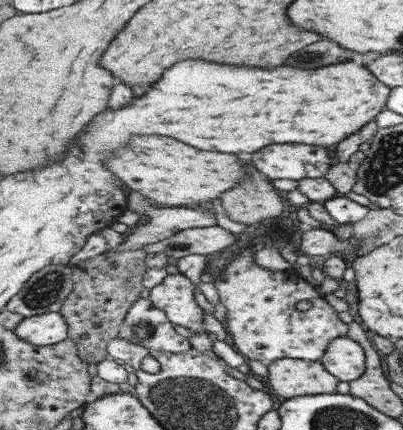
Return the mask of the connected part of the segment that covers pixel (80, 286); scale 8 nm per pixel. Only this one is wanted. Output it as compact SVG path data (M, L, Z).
M146 250L108 251L95 256L89 261L77 265L67 264L72 268L74 288L64 300L64 306L59 308L60 314L68 321L68 338L78 344L80 356L87 364L107 360L109 356L108 343L118 337L128 311L140 299L144 290L144 275L146 266Z

